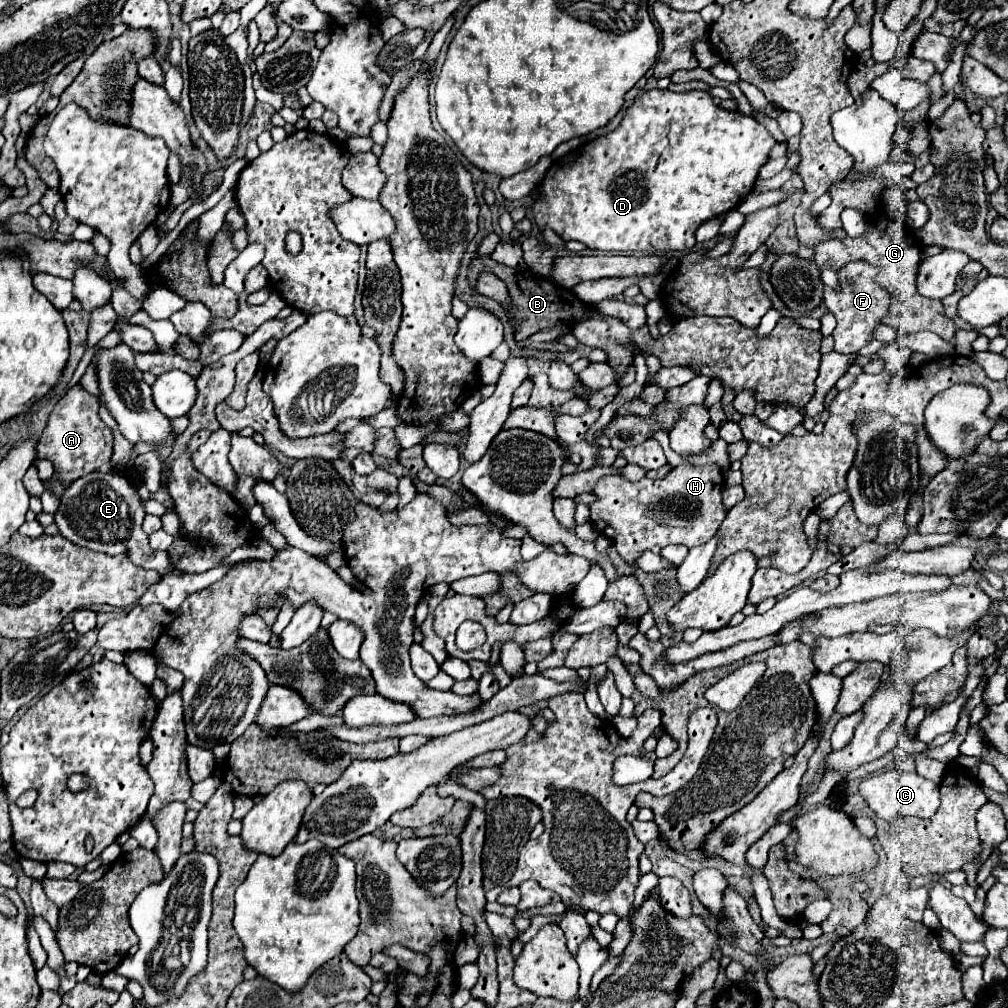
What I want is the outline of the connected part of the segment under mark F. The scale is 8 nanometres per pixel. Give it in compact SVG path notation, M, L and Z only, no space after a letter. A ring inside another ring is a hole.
M849 262L839 272L841 292L835 292L829 286L825 286L825 306L837 318L837 326L833 330L835 352L841 352L841 354L859 352L859 348L863 348L869 340L873 340L871 334L875 326L879 326L883 314L887 314L887 306L891 298L887 298L885 290L875 282L877 272L879 270L867 262Z

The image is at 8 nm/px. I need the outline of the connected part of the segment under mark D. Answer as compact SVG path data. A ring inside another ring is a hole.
M649 90L643 92L631 108L627 108L627 114L619 128L609 132L603 138L597 138L593 142L587 142L579 146L577 150L569 152L561 160L553 162L547 170L543 182L541 182L541 198L533 204L533 216L535 224L539 228L551 228L555 230L563 240L577 240L583 242L591 250L603 250L603 252L683 252L691 250L695 246L695 230L709 218L723 216L729 210L737 208L751 192L759 174L759 168L769 160L769 150L775 146L775 140L765 130L763 124L759 124L753 116L745 116L737 110L723 110L721 106L713 104L713 98L705 90L691 90L691 92L671 92L671 90Z

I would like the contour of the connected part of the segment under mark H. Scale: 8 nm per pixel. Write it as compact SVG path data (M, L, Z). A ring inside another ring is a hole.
M683 462L661 480L645 478L631 482L623 476L603 476L591 490L597 496L597 502L589 504L591 524L599 534L613 542L627 564L635 564L637 558L653 546L663 548L667 544L683 544L695 548L709 542L727 514L721 490L723 474L715 464L691 466ZM665 512L669 520L665 518Z

